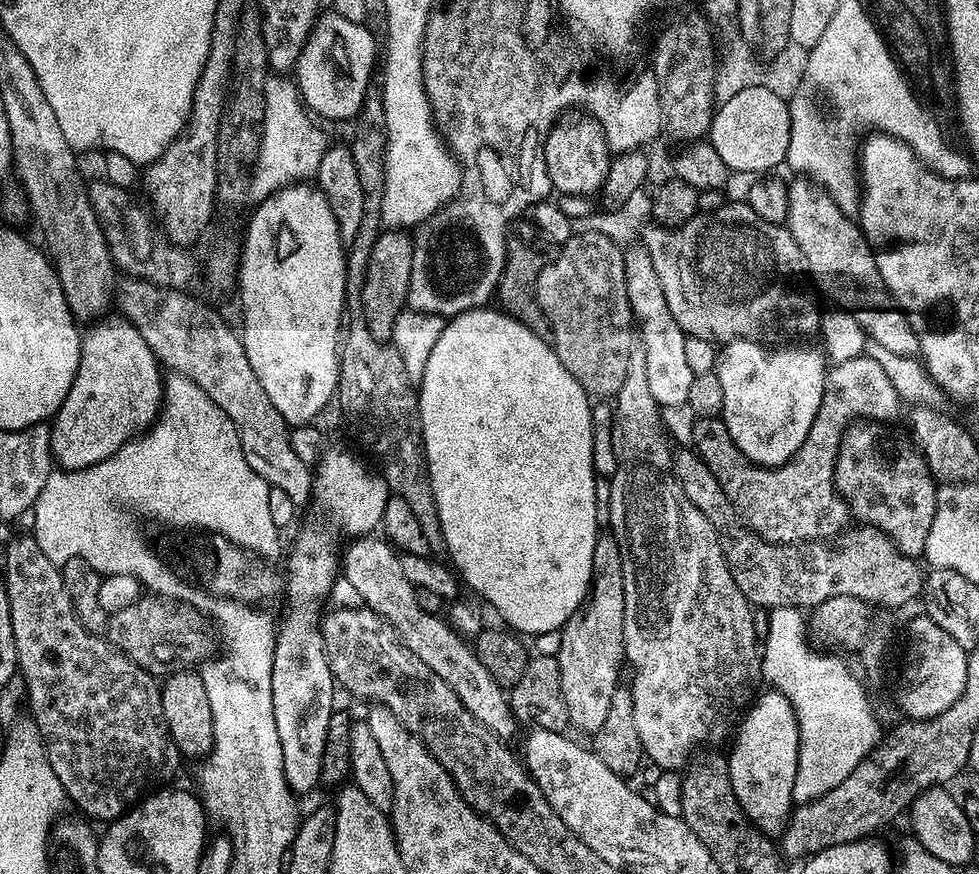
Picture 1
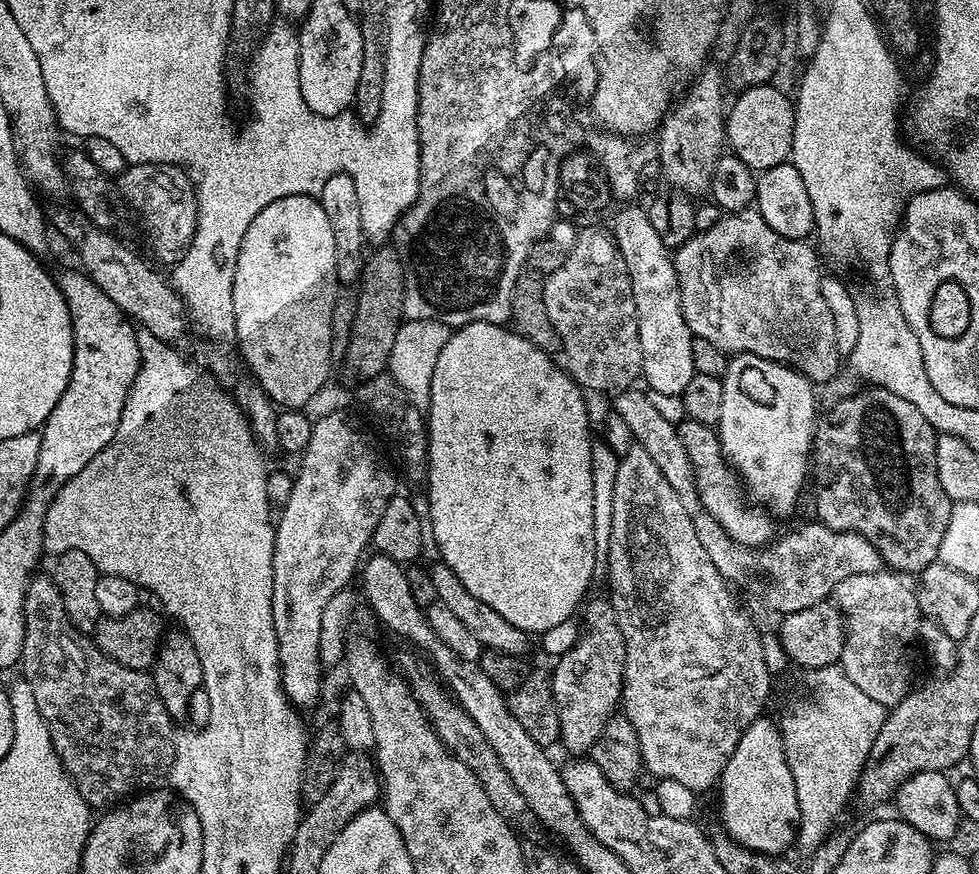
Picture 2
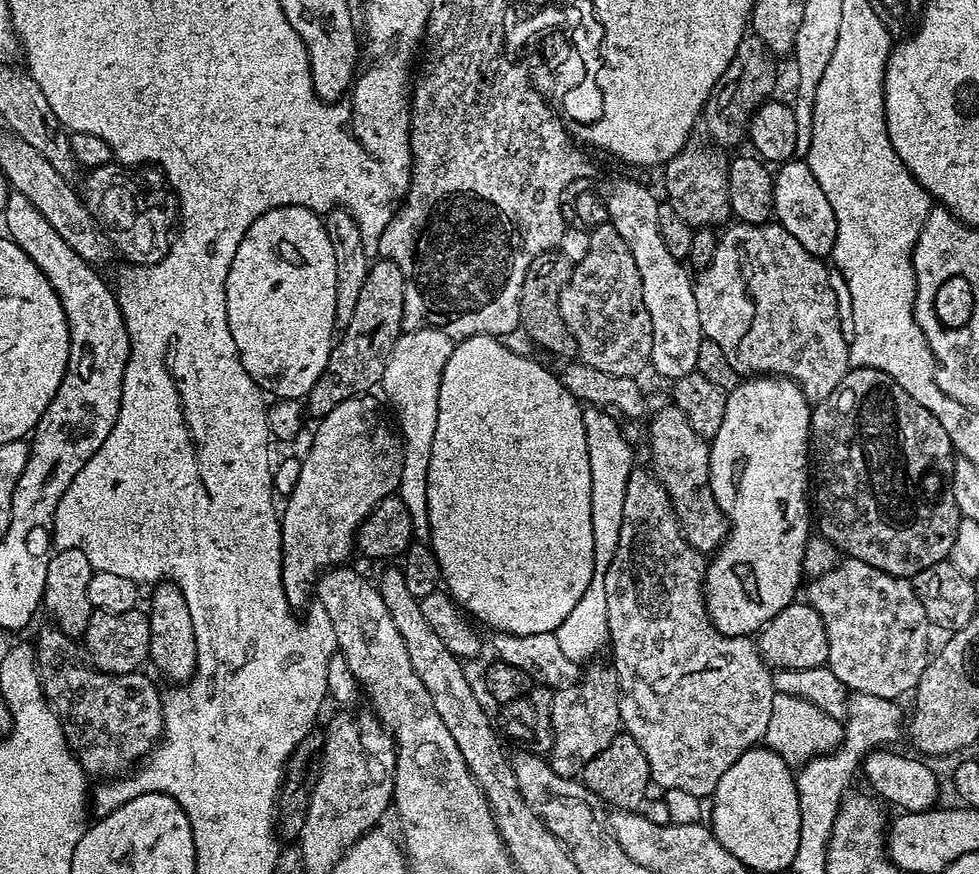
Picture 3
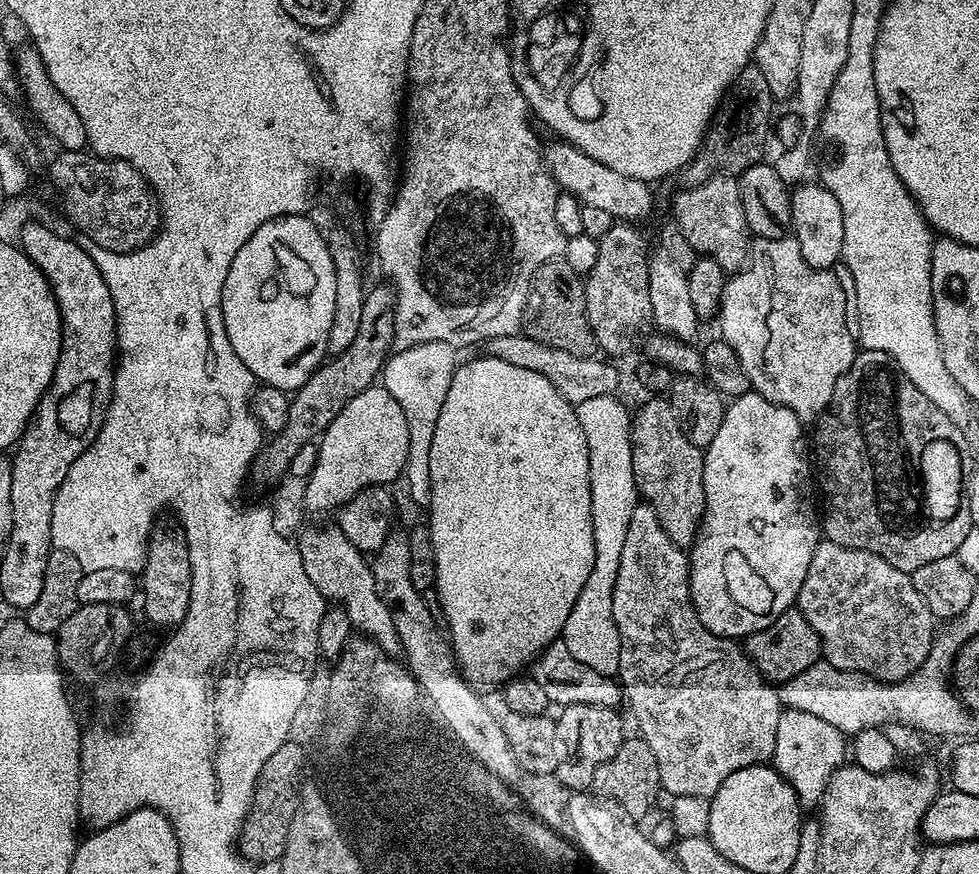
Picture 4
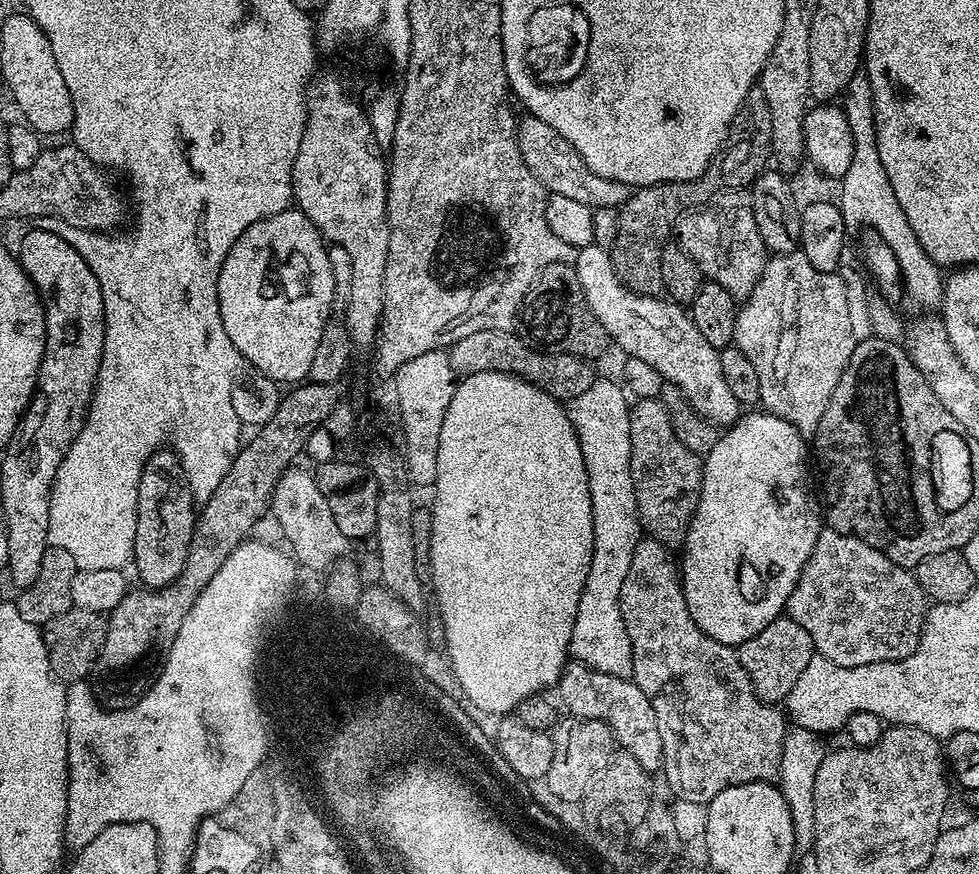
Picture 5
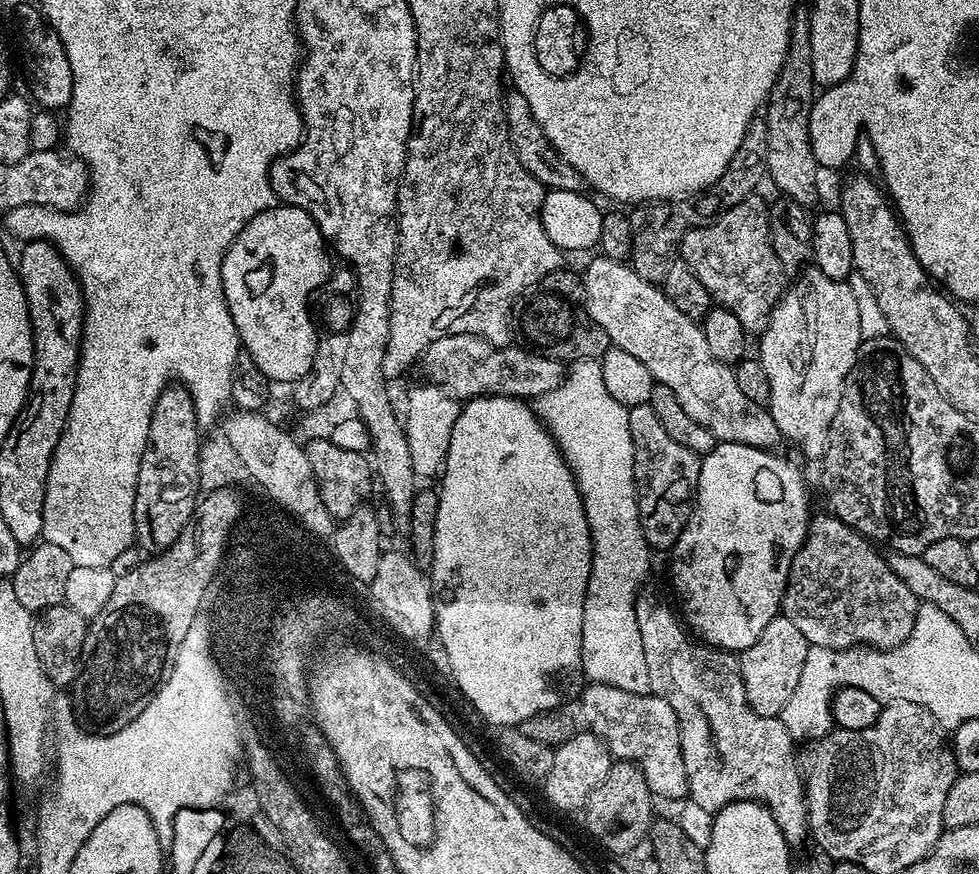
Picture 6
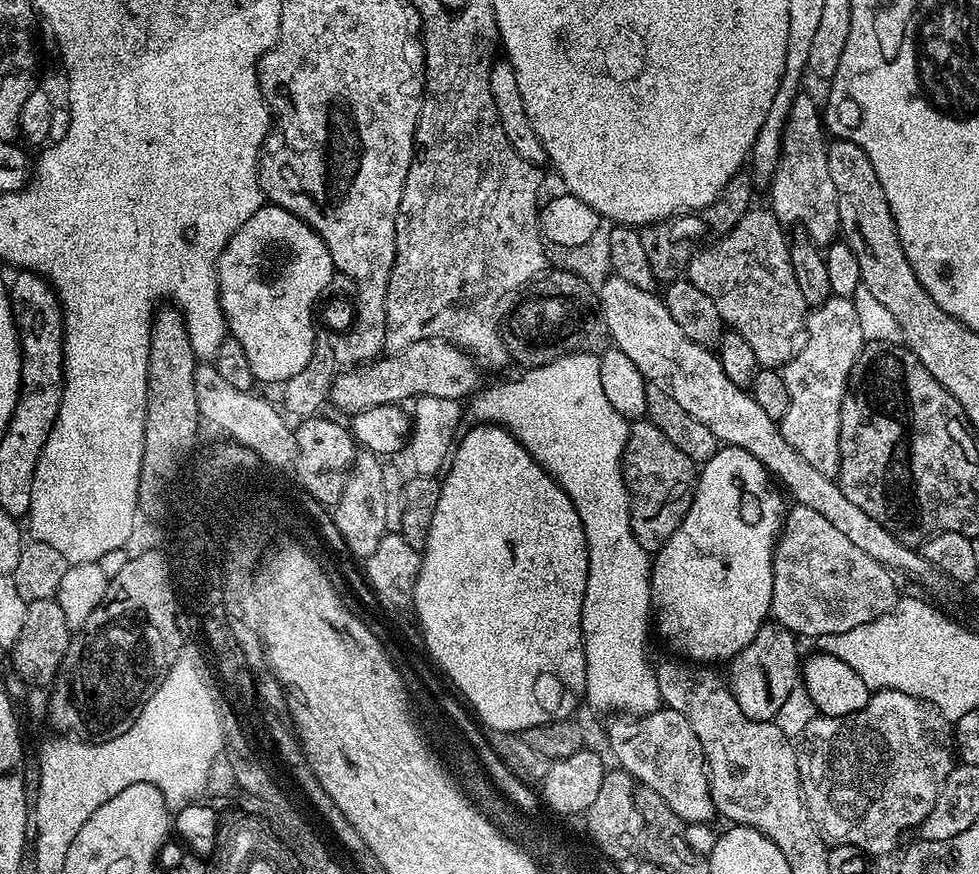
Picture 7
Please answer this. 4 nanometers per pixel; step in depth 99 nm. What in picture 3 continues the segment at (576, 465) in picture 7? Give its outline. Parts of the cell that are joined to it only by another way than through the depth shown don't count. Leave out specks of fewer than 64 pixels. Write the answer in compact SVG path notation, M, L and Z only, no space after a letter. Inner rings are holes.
M599 406L584 408L586 426L586 450L590 454L590 518L594 522L594 574L586 594L578 598L578 606L566 614L566 622L556 628L558 646L566 658L577 662L588 662L600 651L609 647L610 618L606 610L606 570L618 550L618 533L622 531L622 506L626 502L626 482L634 467L632 444L620 429L621 421L611 411Z

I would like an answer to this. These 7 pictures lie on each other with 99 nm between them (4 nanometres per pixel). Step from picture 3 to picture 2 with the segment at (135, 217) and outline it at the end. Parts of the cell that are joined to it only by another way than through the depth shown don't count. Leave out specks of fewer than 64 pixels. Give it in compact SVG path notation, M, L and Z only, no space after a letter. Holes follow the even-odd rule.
M128 164L118 177L118 196L119 192L125 206L148 227L148 237L144 240L147 255L167 266L176 265L190 250L198 222L196 189L191 175L174 164Z

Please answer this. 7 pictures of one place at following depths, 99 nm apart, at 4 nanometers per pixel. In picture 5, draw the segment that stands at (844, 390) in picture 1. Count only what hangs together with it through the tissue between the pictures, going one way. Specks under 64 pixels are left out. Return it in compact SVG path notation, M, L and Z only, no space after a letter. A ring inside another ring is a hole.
M637 399L630 408L630 470L634 478L636 509L643 531L669 546L683 545L700 501L704 477L701 457L695 456L674 434L672 419L663 400Z

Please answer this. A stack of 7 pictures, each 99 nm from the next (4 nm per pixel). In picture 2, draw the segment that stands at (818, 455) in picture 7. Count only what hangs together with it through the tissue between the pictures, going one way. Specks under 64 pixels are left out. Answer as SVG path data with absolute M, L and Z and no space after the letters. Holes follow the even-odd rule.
M756 210L721 215L719 222L693 234L674 252L682 314L693 337L706 338L706 342L714 342L714 346L729 354L745 352L787 364L816 386L834 379L840 364L842 368L842 351L835 338L832 305L820 289L821 257L808 244L776 233Z

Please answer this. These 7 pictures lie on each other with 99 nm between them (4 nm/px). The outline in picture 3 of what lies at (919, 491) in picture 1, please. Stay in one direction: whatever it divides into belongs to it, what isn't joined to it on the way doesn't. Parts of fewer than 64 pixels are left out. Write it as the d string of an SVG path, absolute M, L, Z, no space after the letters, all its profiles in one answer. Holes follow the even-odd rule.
M849 367L842 382L834 386L830 398L815 401L812 408L810 460L814 465L814 512L820 515L818 532L845 557L866 562L891 576L911 578L926 570L926 566L934 566L948 558L962 517L959 510L948 514L936 512L936 508L954 502L950 495L900 496L902 484L896 450L906 450L908 460L914 456L918 470L920 464L936 466L938 470L952 470L954 449L950 434L942 430L942 422L938 422L926 406L918 406L906 390L898 390L898 382L894 382L890 374L882 374L877 368ZM892 410L898 410L898 424L890 416Z

